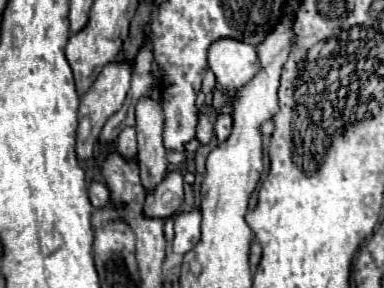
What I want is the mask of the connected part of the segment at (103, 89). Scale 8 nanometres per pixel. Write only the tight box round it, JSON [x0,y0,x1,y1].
[77,60,131,158]

